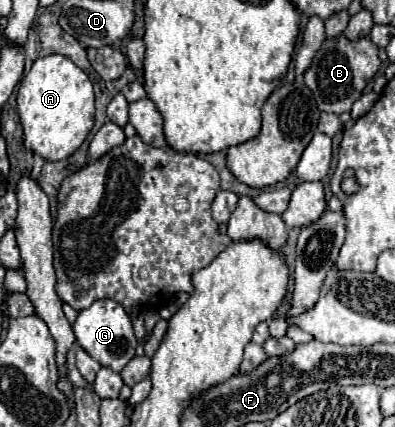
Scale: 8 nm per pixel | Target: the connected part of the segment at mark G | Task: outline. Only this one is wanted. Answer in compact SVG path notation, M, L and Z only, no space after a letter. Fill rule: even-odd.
M111 299L95 301L89 309L79 311L79 315L71 327L75 333L75 343L83 351L87 351L95 361L99 361L103 367L109 367L115 373L119 373L135 357L137 339L133 333L131 319L125 313L125 309Z

